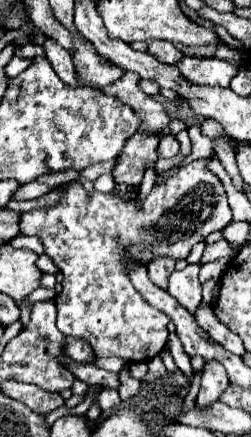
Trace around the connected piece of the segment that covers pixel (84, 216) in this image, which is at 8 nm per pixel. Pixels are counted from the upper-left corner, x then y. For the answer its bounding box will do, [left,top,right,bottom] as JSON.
[20,156,232,362]

